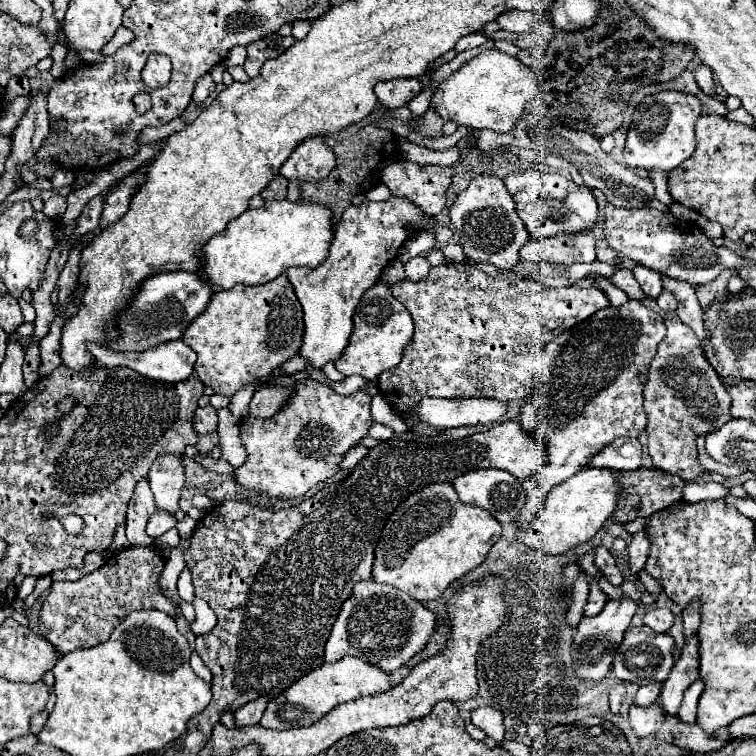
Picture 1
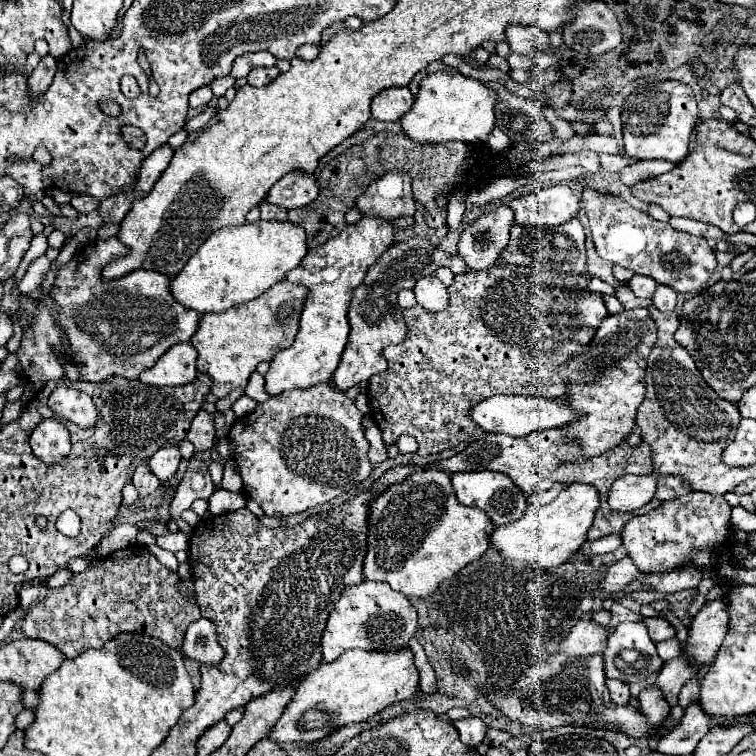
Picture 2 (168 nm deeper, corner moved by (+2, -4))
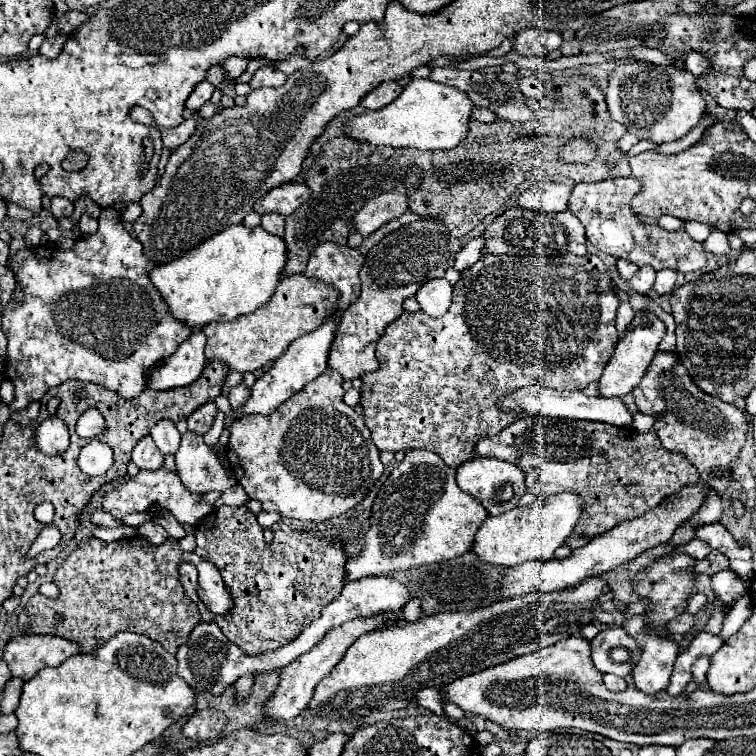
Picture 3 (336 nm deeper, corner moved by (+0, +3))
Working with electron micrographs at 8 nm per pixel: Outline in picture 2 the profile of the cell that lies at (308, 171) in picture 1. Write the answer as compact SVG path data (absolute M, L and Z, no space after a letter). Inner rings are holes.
M290 171L272 189L266 201L280 207L304 207L318 197L318 179L314 173Z

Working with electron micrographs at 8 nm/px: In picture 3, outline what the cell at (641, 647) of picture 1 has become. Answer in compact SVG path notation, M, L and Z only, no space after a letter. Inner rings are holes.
M620 626L600 630L590 644L592 662L600 672L616 674L620 678L630 676L640 648L636 648L636 640L630 638Z

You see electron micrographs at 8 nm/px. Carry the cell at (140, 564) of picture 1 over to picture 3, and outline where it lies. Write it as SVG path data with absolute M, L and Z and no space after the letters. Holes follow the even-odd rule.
M134 536L130 540L118 540L118 542L102 542L96 538L88 538L78 542L78 546L66 556L66 560L60 564L60 568L54 574L54 584L60 590L60 596L56 600L44 598L42 594L36 594L28 600L24 610L18 616L18 628L22 634L54 634L68 640L74 640L82 646L82 652L96 652L106 640L116 636L118 632L136 632L146 634L152 640L164 644L164 648L170 654L176 654L180 646L188 642L190 632L200 622L200 614L196 604L184 594L184 588L178 580L178 566L182 562L192 562L200 566L204 562L195 552L184 552L176 540L168 538L164 544L154 546L142 536ZM56 612L64 614L62 622L56 622Z

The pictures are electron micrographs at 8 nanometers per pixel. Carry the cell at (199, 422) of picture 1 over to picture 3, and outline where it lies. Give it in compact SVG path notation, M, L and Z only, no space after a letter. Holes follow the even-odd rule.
M208 402L208 404L200 406L196 412L192 412L188 416L188 420L186 420L188 422L188 430L204 436L210 430L214 418L216 418L216 412L218 412L218 408L216 408L214 402Z

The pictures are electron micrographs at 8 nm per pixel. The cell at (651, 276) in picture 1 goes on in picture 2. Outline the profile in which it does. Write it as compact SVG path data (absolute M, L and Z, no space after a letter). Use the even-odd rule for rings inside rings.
M634 275L634 277L628 281L628 287L634 291L636 297L652 297L656 285L658 285L658 283L654 283L654 279L650 279L650 277L646 277L646 275Z

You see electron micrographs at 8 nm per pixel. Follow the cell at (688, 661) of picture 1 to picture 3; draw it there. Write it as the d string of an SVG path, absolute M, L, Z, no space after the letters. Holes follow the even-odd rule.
M730 568L720 570L712 576L712 590L722 598L724 606L728 606L734 598L744 596L746 594L746 586L740 580L740 576L736 572L732 572Z

